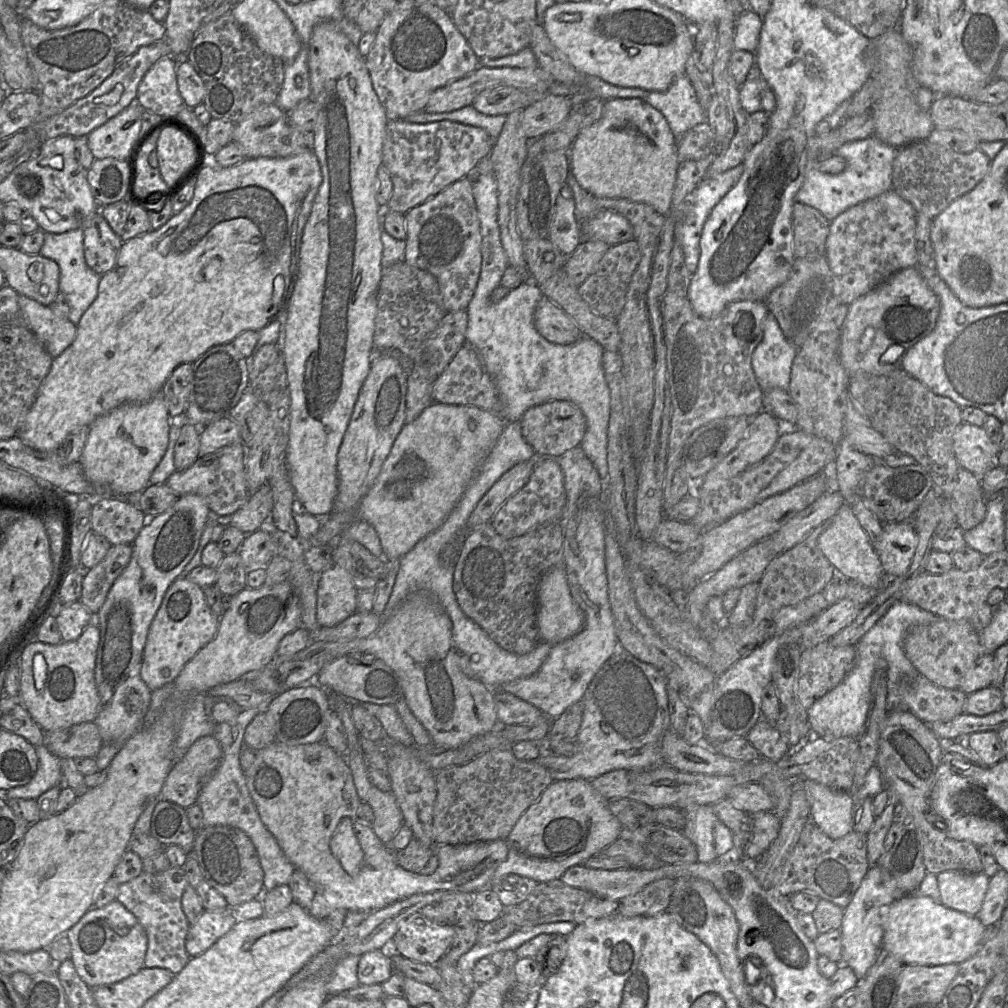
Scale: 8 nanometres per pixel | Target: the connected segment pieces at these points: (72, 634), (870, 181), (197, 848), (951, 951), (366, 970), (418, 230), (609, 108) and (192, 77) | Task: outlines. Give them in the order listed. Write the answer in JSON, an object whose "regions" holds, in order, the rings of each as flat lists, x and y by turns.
{"regions":[[[73,602,58,610,56,621,62,641,71,642,78,639,93,622,93,615,80,602]],[[875,135,845,143,836,154,846,161,846,169,838,174,829,174,820,171,816,166,810,166,795,196,795,202,816,208,831,222,847,209,893,188,892,165,898,152,899,149,882,142]],[[224,825,203,826,196,832,191,856,198,861,204,880,225,898,227,905,240,905,262,896,264,872,253,842,242,830]],[[914,892,897,898,882,910,882,948,904,964,936,966,949,963,960,964,975,955,986,938,987,927,977,916,967,915,935,902,930,897]],[[385,949,366,952,360,956,357,978,362,985,382,984,393,972,391,958]],[[464,177,405,214,404,261,436,278,448,312,467,309,481,272,482,234,472,189,472,177]],[[640,98,606,100,601,118,582,128,574,139,569,161,570,174,595,196,645,203,664,216,674,212,677,140,664,115]],[[176,59,176,77,179,93,184,105,193,109,203,103,205,86,193,66,185,59]]]}

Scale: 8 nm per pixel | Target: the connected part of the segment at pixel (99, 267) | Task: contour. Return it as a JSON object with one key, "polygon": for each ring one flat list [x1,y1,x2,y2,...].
{"polygon":[[100,209,85,224,83,231,85,261,102,276,114,266,123,242,101,215]]}

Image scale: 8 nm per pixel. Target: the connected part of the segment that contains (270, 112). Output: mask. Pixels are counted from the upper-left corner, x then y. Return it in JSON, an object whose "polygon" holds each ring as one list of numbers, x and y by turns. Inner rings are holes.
{"polygon":[[276,103,262,105,248,114,239,123,234,123,233,141,240,143,246,151,246,158,288,157,296,152,312,149,313,132,292,125,287,114]]}

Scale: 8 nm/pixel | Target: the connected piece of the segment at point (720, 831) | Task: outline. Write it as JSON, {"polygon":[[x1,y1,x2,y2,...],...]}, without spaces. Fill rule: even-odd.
{"polygon":[[713,805,681,808,685,824,680,830,696,846,698,861,709,863,730,855,734,847,734,833,716,816]]}

